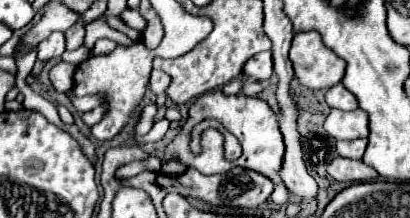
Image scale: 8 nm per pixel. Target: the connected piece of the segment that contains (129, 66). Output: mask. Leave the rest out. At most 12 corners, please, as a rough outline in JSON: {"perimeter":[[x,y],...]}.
{"perimeter":[[138,42],[92,56],[76,96],[102,96],[92,136],[112,140],[142,102],[154,50]]}

